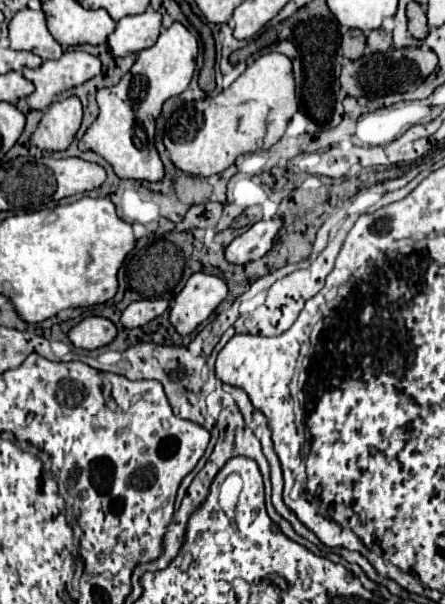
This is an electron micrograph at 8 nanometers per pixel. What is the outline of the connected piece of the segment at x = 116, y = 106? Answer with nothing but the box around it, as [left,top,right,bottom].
[79,23,199,183]

